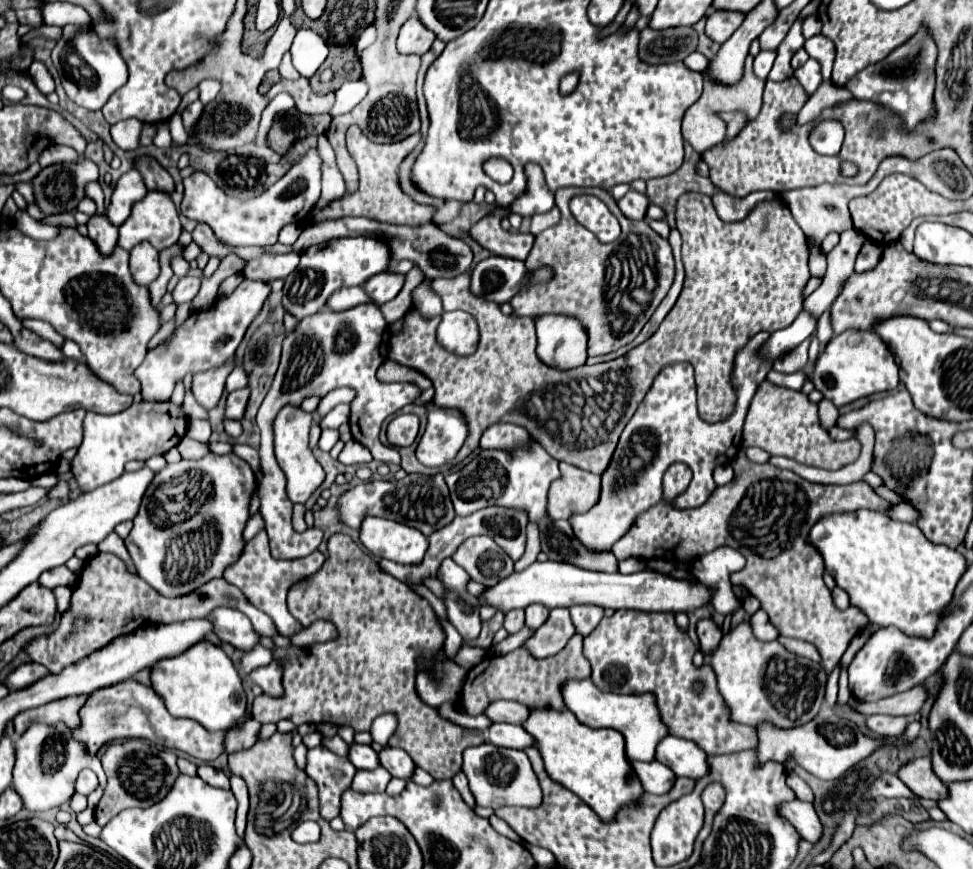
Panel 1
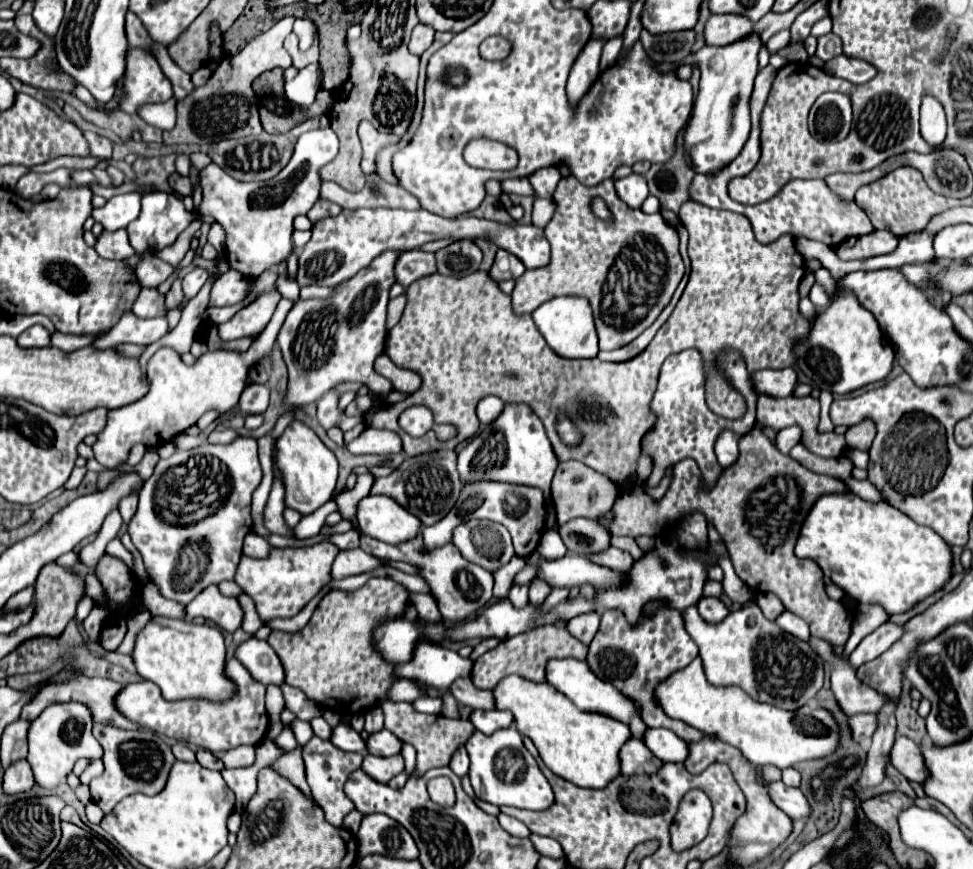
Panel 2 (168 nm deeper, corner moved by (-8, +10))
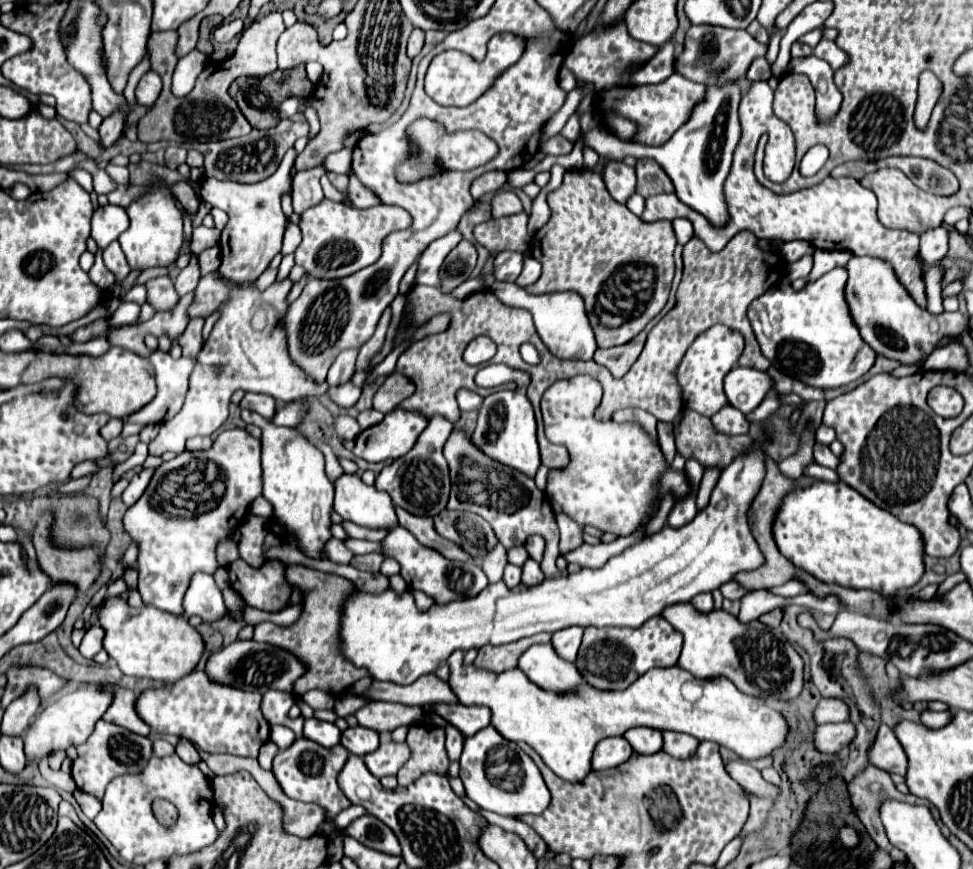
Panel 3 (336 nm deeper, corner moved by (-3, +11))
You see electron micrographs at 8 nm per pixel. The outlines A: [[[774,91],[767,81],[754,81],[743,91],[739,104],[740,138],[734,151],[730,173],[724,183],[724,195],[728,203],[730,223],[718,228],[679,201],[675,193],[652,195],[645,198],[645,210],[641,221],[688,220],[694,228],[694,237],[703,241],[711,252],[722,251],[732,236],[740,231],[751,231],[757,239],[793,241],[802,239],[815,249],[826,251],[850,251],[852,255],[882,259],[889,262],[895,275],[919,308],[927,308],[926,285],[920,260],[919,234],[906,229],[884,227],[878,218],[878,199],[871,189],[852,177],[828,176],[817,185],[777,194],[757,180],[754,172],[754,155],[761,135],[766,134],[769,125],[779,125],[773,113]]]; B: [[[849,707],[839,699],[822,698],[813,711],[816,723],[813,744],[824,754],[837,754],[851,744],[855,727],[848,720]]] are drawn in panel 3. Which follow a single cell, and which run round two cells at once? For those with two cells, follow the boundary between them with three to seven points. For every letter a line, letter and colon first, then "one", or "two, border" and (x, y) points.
A: one
B: two, border (848, 720), (832, 722), (816, 725)

